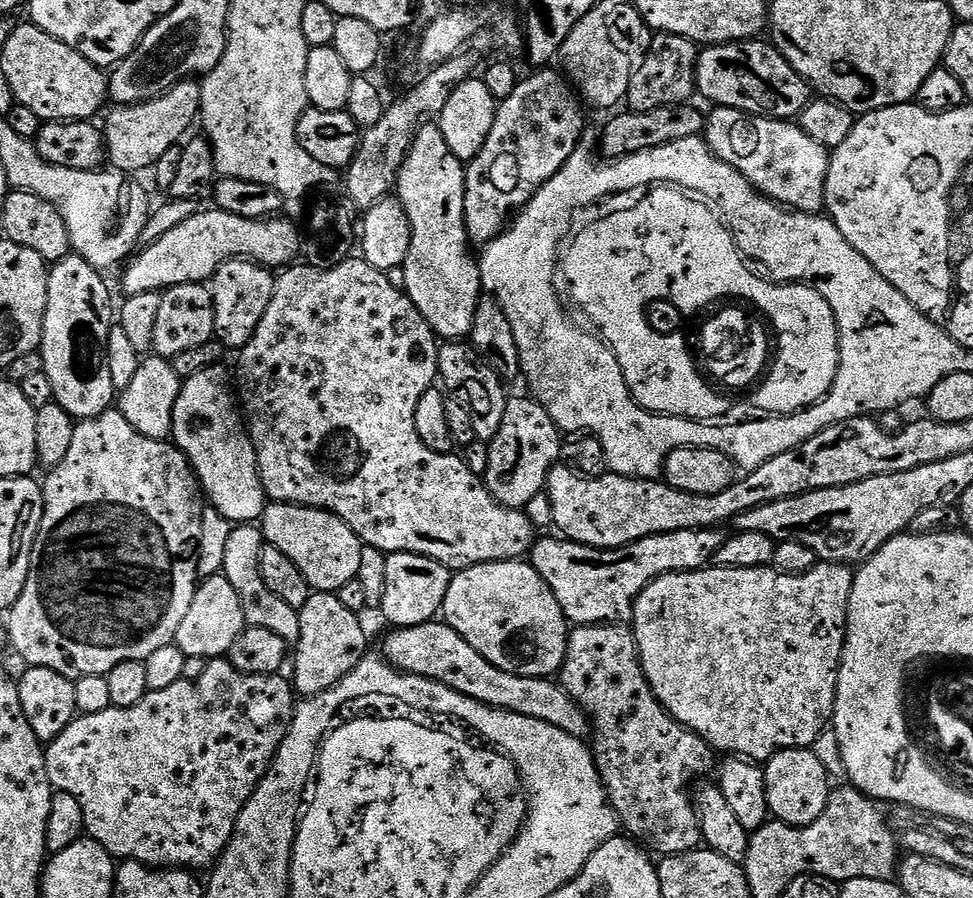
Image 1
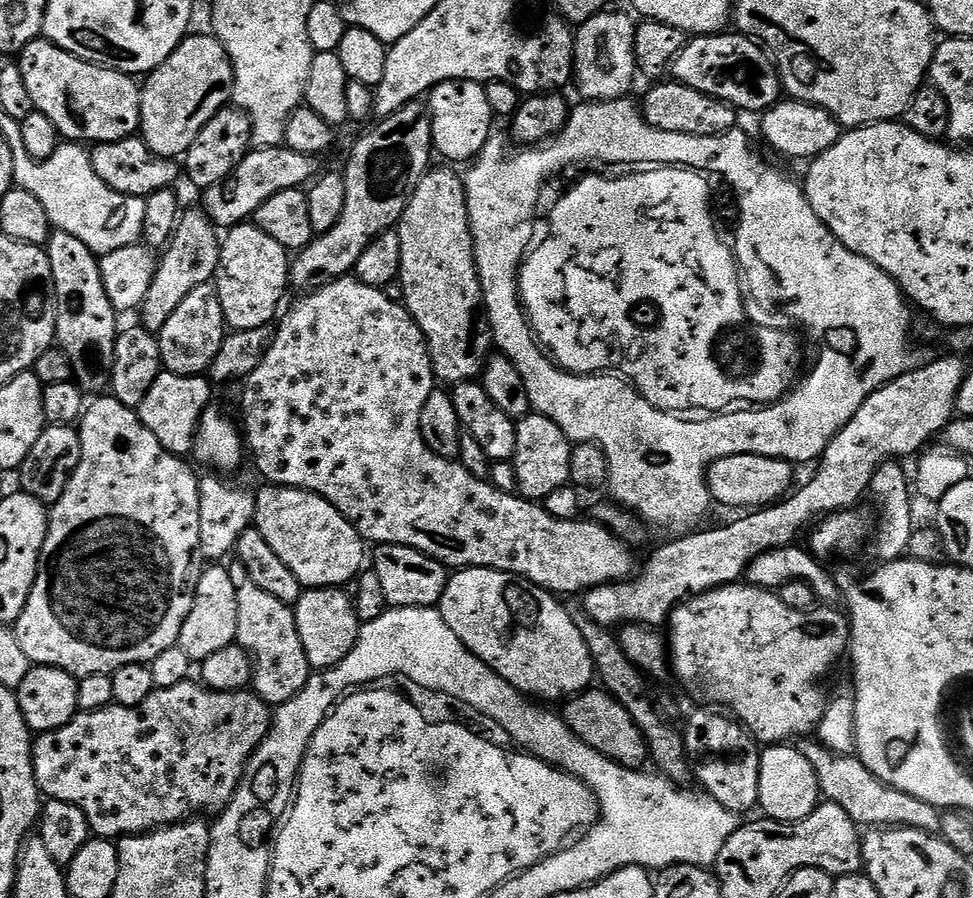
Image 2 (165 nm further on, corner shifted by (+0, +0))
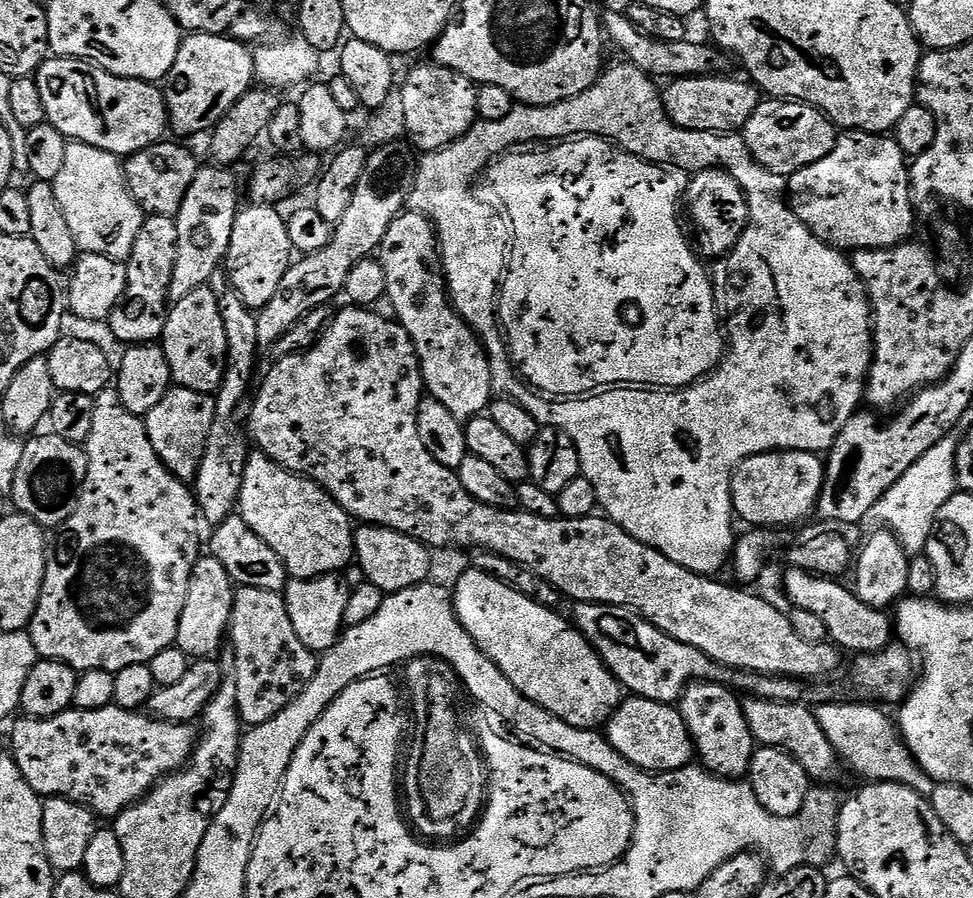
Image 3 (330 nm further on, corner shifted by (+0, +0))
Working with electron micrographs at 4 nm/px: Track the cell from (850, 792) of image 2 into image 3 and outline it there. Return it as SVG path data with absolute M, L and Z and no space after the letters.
M748 698L743 701L744 714L746 716L746 726L750 726L750 734L755 738L757 745L766 748L781 748L783 752L788 752L806 770L809 781L832 780L842 769L841 761L838 759L836 751L822 726L818 726L818 718L811 707L807 708L804 702L793 702L791 700L758 700Z

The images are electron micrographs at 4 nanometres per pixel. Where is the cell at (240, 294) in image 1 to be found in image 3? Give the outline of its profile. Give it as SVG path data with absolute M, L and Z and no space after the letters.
M267 204L247 207L241 207L236 213L226 257L226 272L228 268L231 291L238 293L248 308L259 310L274 298L278 286L282 286L286 270L294 263L294 249L288 233L288 221L276 213L275 207Z

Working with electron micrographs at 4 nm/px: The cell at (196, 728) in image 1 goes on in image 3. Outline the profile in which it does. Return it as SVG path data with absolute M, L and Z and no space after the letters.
M115 706L102 710L73 707L45 720L20 718L16 722L12 728L10 755L16 761L18 770L22 770L22 778L30 782L32 789L41 798L61 796L73 800L100 818L115 818L144 799L165 776L185 767L198 747L198 732L192 729L191 723L171 724L169 720L158 720L151 714L131 712Z

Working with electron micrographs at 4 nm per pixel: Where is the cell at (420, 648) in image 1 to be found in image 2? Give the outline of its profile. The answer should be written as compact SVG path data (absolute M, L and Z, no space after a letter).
M603 690L580 692L571 697L563 708L562 715L566 726L570 726L570 730L574 730L574 734L578 734L582 742L586 742L586 746L594 746L598 754L606 754L606 758L627 768L640 770L645 767L650 756L648 741L638 730L634 718L630 718L627 710L610 693Z

